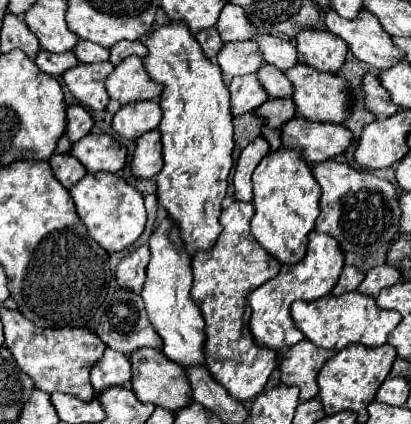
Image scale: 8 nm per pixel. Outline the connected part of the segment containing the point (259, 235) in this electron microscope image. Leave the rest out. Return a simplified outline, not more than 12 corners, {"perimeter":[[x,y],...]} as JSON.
{"perimeter":[[299,150],[253,172],[253,238],[303,260],[321,186]]}

